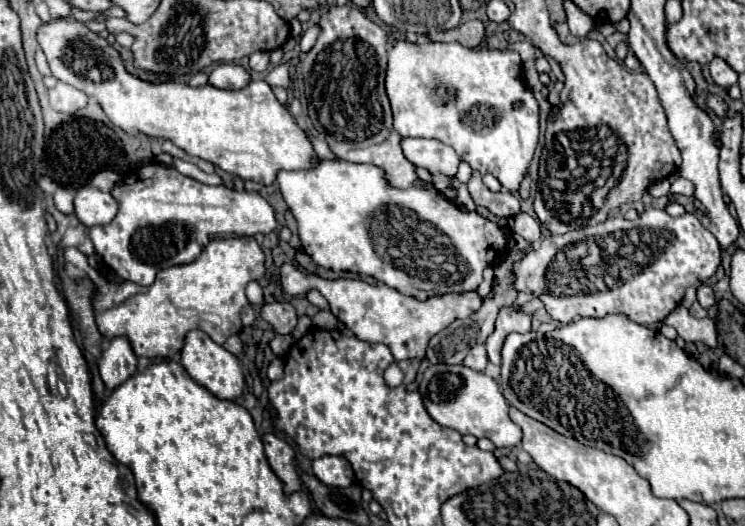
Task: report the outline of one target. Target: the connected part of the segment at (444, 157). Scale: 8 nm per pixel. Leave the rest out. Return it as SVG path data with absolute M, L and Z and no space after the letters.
M402 139L400 145L402 145L402 151L404 151L404 157L410 163L428 169L432 175L434 173L444 173L444 175L454 177L456 171L458 171L460 157L454 153L452 147L442 145L442 141Z

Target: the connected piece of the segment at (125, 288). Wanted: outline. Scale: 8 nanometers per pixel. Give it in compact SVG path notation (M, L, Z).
M228 237L228 239L212 239L204 251L200 253L200 257L192 263L184 263L184 265L172 265L162 269L156 275L156 281L148 287L142 287L138 283L132 281L122 281L122 283L108 283L96 269L92 269L86 263L86 257L76 249L76 247L66 247L64 251L66 259L74 265L78 265L80 269L84 269L88 273L88 277L92 279L92 283L96 287L100 285L108 285L108 291L96 291L96 295L92 297L92 309L94 309L94 319L98 325L98 331L102 333L104 339L114 339L114 337L128 337L132 351L136 353L136 357L174 357L184 343L184 335L190 329L200 329L204 333L208 333L218 345L222 345L230 335L240 333L242 323L240 323L240 309L248 303L246 299L246 283L252 279L260 279L264 275L264 253L258 247L254 237Z

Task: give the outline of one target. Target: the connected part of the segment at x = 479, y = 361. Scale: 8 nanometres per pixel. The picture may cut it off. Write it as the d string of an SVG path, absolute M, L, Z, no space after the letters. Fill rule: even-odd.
M474 345L462 363L464 363L466 367L474 369L474 371L484 371L484 367L486 367L486 363L488 363L484 345Z

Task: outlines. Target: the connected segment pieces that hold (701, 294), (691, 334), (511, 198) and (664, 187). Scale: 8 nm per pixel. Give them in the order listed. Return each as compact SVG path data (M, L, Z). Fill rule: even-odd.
M700 285L698 291L696 291L696 297L698 297L698 303L700 303L702 307L712 307L712 305L716 303L714 291L712 291L712 287L708 287L708 285Z
M682 305L678 309L674 309L674 313L670 313L664 319L666 325L672 325L678 335L684 341L700 341L704 345L716 345L716 325L714 319L696 319L688 313L688 309L684 309Z
M472 171L472 177L468 181L468 191L476 205L486 207L496 217L516 217L520 213L520 199L510 191L490 191L482 183L482 175L478 171Z
M662 179L662 181L652 183L652 185L650 185L650 189L648 189L648 193L650 193L652 197L668 195L668 193L670 193L670 181L668 181L668 179Z

